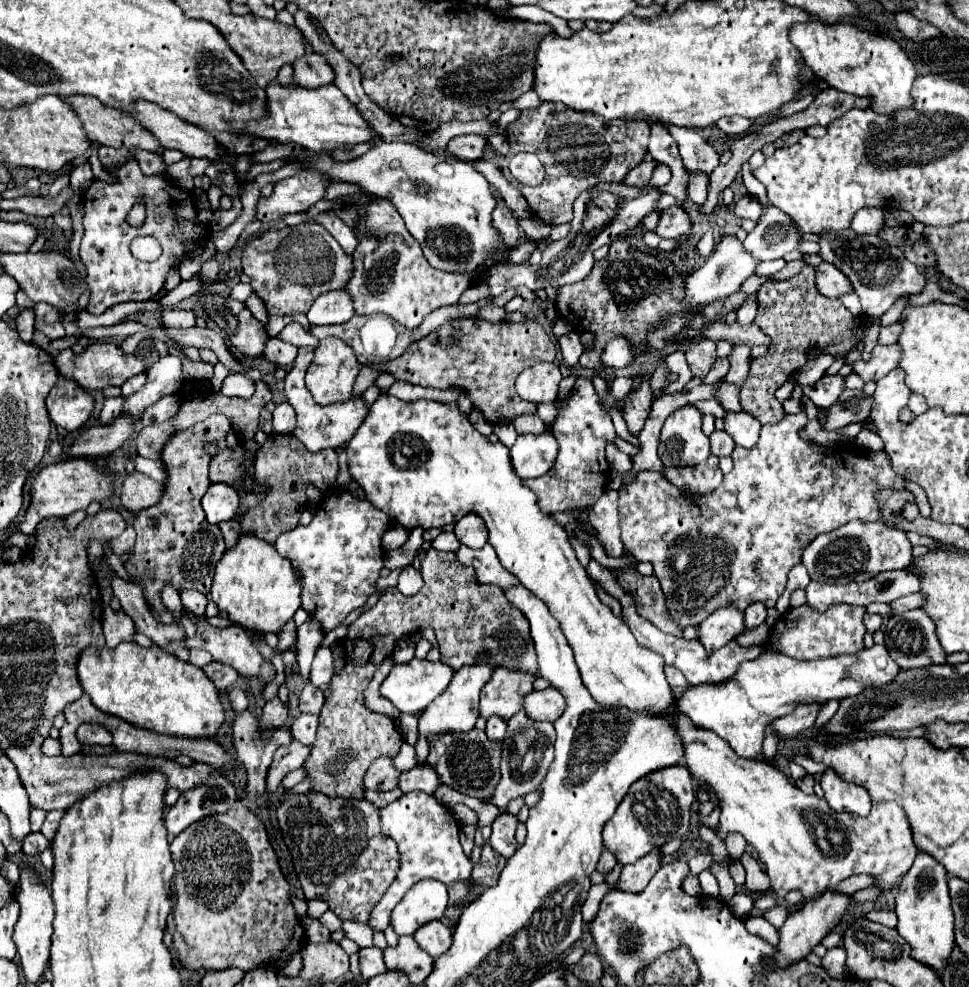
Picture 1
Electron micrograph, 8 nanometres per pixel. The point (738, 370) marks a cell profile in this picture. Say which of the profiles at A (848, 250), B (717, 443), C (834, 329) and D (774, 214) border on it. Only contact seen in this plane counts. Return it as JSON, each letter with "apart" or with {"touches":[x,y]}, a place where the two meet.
{"A":"apart","B":"apart","C":{"touches":[747,372]},"D":"apart"}

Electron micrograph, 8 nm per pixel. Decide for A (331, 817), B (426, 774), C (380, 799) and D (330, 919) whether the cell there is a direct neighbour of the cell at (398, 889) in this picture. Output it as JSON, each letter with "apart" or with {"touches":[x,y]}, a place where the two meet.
{"A":{"touches":[399,862]},"B":{"touches":[419,790]},"C":{"touches":[392,801]},"D":"apart"}

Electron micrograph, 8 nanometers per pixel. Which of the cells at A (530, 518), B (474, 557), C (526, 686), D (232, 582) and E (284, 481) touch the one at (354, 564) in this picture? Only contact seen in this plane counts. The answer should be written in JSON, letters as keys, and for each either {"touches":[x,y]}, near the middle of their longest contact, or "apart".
{"A":{"touches":[379,509]},"B":"apart","C":"apart","D":{"touches":[293,569]},"E":{"touches":[283,532]}}

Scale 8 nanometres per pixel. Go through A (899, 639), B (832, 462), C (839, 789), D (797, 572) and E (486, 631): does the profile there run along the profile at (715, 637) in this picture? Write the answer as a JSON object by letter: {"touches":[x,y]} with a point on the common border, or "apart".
{"A":"apart","B":{"touches":[722,607]},"C":"apart","D":"apart","E":"apart"}

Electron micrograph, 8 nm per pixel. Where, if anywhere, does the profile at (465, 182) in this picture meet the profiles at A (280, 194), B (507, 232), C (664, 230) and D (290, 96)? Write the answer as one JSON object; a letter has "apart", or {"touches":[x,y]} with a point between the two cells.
{"A":{"touches":[318,172]},"B":{"touches":[497,230]},"C":"apart","D":{"touches":[315,151]}}

